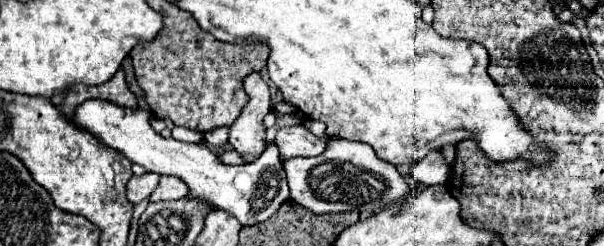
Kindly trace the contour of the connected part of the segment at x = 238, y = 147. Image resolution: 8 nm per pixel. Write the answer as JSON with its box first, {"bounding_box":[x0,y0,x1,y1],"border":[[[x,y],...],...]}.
{"bounding_box":[229,73,271,163],"border":[[[251,73],[245,79],[245,91],[249,103],[243,107],[243,113],[229,127],[229,143],[243,157],[245,163],[255,161],[259,153],[265,151],[265,125],[263,117],[271,111],[269,87],[259,73]]]}

